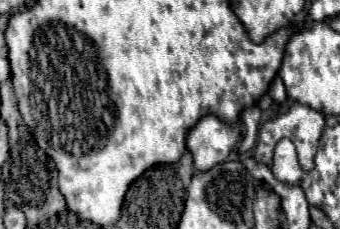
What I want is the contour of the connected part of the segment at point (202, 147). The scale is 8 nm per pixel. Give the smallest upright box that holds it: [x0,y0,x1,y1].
[187,116,239,172]

